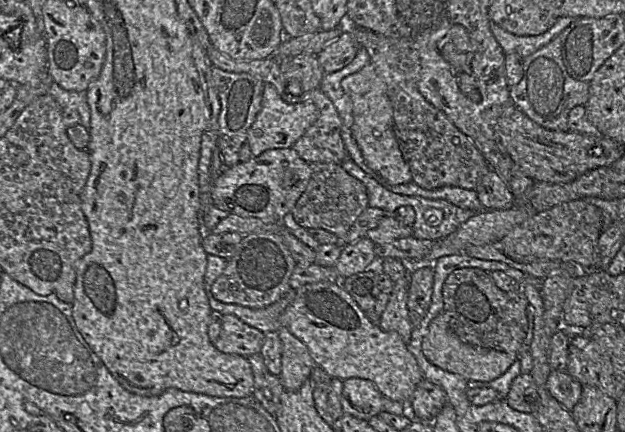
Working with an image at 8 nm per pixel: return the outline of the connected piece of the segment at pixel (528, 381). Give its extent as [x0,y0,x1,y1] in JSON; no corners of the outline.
[505,373,541,415]

